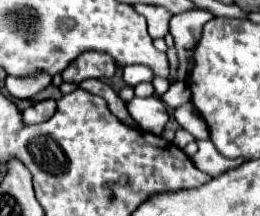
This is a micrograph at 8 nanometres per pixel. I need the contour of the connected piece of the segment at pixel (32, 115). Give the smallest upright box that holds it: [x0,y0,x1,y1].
[22,99,56,125]

